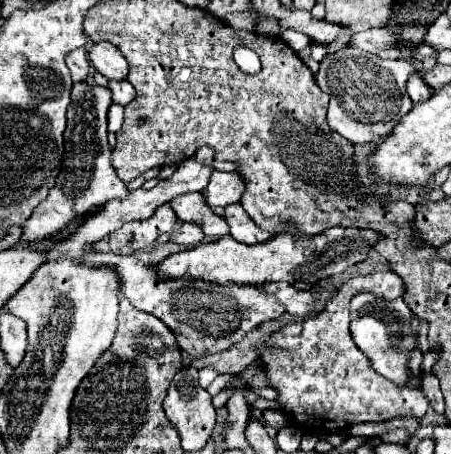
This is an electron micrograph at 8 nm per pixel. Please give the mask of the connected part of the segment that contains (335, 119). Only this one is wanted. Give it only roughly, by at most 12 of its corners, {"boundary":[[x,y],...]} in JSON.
{"boundary":[[344,47],[320,63],[328,125],[376,143],[408,113],[412,61]]}

